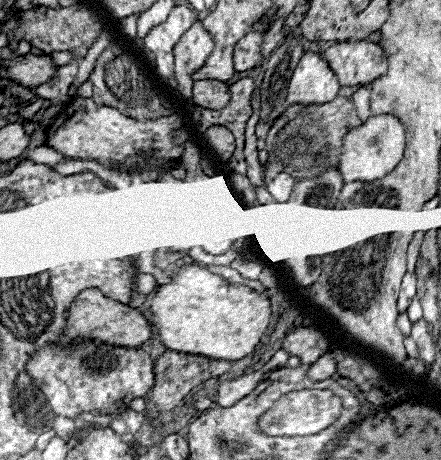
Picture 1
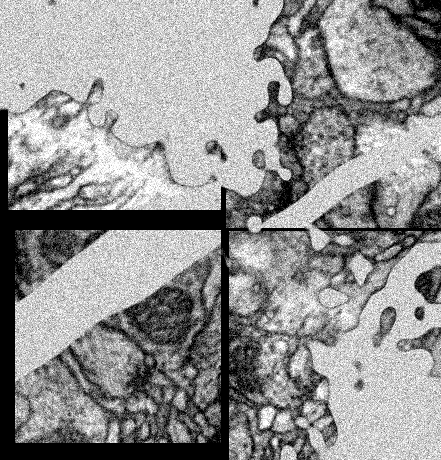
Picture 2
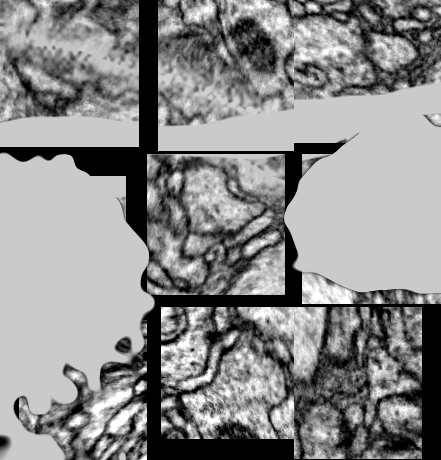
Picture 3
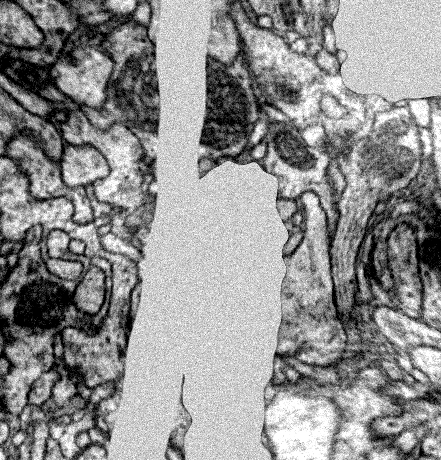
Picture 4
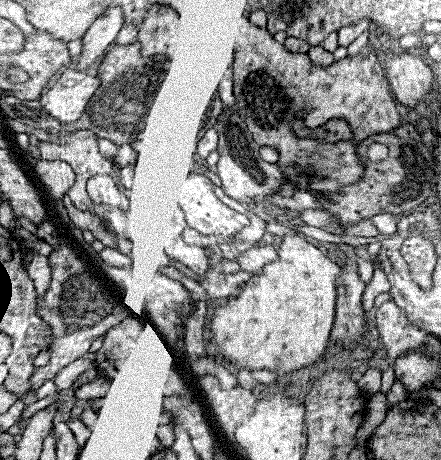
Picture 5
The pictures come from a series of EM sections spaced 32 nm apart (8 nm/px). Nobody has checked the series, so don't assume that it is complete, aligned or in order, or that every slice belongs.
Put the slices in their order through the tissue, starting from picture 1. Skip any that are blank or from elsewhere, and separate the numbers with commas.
1, 2, 5, 3, 4

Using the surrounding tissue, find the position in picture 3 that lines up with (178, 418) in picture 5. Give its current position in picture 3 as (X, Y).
(185, 403)

